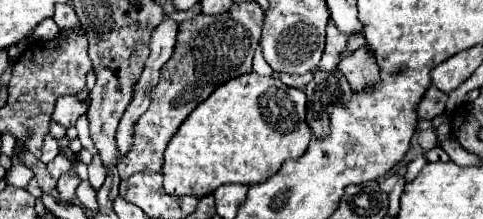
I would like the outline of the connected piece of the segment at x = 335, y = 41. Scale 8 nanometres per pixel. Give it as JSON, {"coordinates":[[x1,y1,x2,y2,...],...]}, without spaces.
{"coordinates":[[330,20,328,22,328,28,326,28,326,50,324,50,324,56,322,56,322,62,318,64,318,68,324,68,324,70,332,70,336,68,336,62,340,58,340,54,348,54,352,52,352,44,346,42,346,38,342,36,342,32,338,32,336,24]]}

